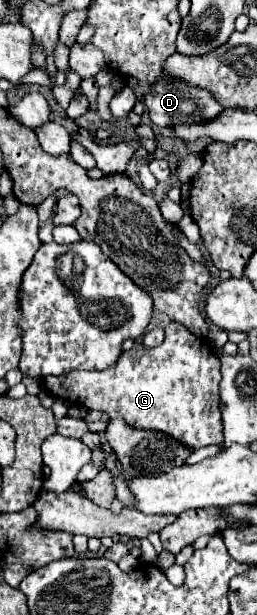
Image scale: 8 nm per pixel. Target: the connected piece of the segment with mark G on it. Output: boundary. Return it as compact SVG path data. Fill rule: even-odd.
M171 322L165 326L165 340L163 344L155 348L145 348L141 342L135 342L131 350L121 352L115 366L109 366L107 370L99 372L69 372L65 376L47 376L43 378L45 388L57 396L69 398L73 404L81 404L87 410L99 410L105 412L109 418L121 416L131 428L139 430L157 430L179 444L197 450L207 444L221 444L223 442L223 422L221 422L221 410L219 410L219 382L221 382L221 370L219 370L219 358L215 358L215 352L207 346L205 340L189 334L185 326L179 322Z

